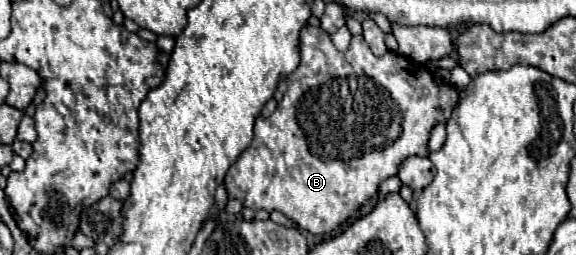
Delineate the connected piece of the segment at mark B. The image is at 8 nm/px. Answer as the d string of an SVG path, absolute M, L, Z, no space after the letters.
M304 26L300 30L300 46L298 46L298 50L300 50L300 66L290 74L290 90L286 90L282 102L278 102L278 106L272 112L272 116L256 118L254 140L238 156L238 160L230 166L230 170L228 170L226 178L224 178L224 184L226 184L226 190L228 190L230 198L240 200L244 206L248 206L252 210L266 210L266 212L278 210L278 212L282 212L284 216L288 216L290 220L294 220L298 226L302 226L304 230L308 230L312 234L328 234L334 228L338 228L350 214L354 214L370 196L378 194L380 182L390 178L390 176L396 176L398 170L400 170L400 164L408 156L422 156L422 158L428 156L430 132L432 132L432 128L438 122L442 122L442 124L448 122L448 118L450 118L450 114L454 110L454 104L458 102L458 90L452 84L448 86L448 84L440 82L436 76L432 76L432 72L428 70L426 64L414 62L414 60L410 60L406 56L400 56L396 52L386 52L384 56L374 56L372 50L368 48L364 36L354 36L352 42L350 42L350 48L346 52L340 52L332 44L330 36L326 32L322 32L320 26L318 28Z

